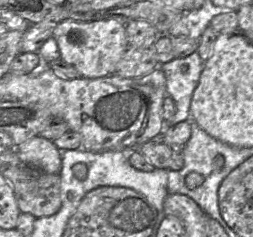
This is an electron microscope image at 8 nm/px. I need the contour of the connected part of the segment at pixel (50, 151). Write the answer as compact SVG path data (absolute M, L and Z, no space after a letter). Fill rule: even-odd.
M36 135L16 146L20 159L49 174L60 174L62 151L52 140Z

